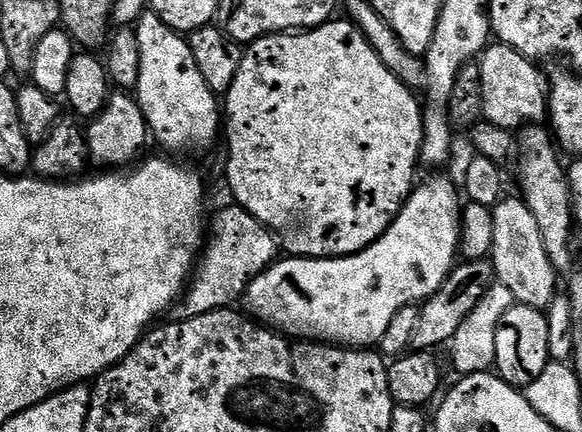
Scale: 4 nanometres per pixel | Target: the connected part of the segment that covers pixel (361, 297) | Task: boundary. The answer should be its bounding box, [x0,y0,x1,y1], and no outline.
[243,174,462,350]

